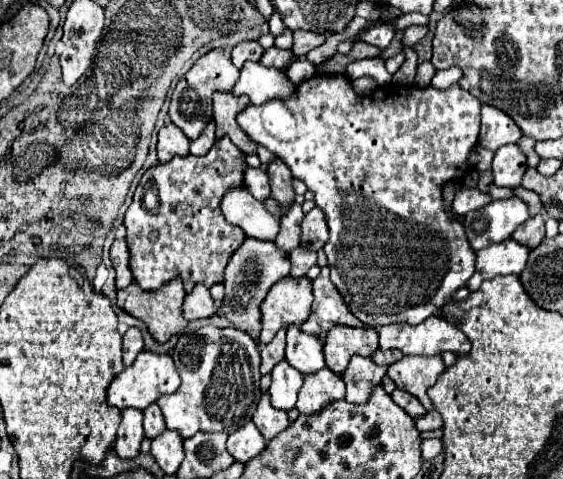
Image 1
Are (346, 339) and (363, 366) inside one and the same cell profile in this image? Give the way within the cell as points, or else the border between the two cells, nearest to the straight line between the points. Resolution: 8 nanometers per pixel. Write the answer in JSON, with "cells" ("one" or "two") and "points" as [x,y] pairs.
{"cells":"two","points":[[342,376],[343,373],[345,373],[345,371],[348,369],[350,360],[352,360],[352,358],[355,355],[361,355],[361,357],[372,358]]}

